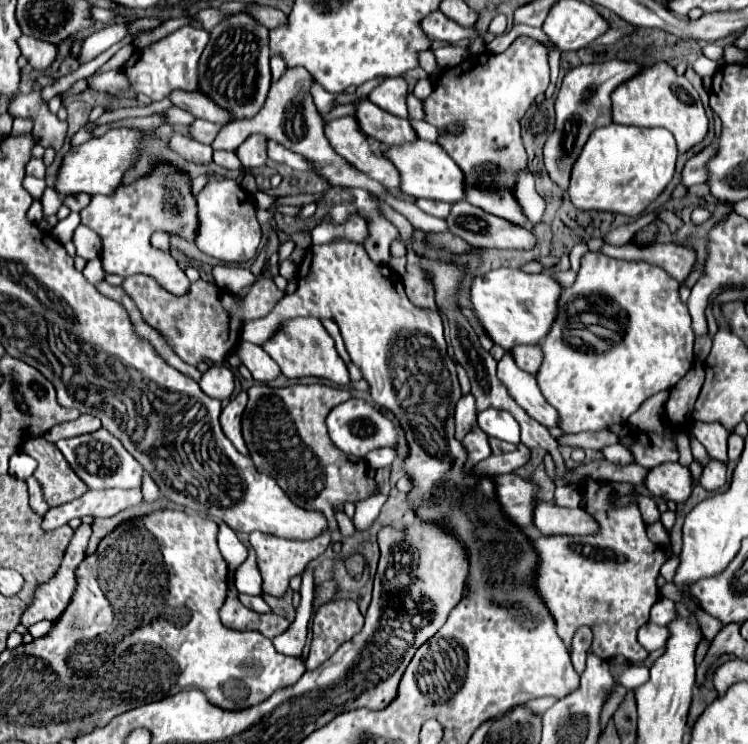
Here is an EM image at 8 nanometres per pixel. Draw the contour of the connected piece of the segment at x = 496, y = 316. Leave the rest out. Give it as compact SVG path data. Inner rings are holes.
M501 267L485 273L483 277L475 277L469 289L471 309L481 323L483 331L491 337L495 345L501 345L505 351L515 345L539 345L549 331L555 309L557 309L557 295L561 295L561 285L545 273L525 273L521 269Z

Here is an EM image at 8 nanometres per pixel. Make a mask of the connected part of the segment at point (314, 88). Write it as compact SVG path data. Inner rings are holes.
M313 83L313 85L311 85L311 95L313 95L313 101L315 101L315 105L317 105L317 109L319 109L321 113L333 109L335 95L327 93L319 83Z

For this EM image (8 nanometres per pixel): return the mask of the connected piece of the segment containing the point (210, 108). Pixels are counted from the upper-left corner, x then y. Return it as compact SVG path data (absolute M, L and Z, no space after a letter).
M173 91L169 95L169 99L173 101L175 107L179 109L185 109L189 113L193 113L195 117L199 119L205 119L205 121L211 121L211 123L219 123L219 125L225 125L229 121L233 121L233 113L219 107L213 99L209 99L207 95L199 93L199 91Z

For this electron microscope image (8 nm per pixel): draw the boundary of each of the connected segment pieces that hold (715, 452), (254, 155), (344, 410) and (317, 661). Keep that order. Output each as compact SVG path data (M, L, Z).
M693 423L693 435L699 439L699 443L707 449L709 457L715 461L721 461L727 465L727 437L729 433L723 427L717 427L717 423Z
M251 135L245 143L239 145L239 161L245 165L245 169L253 169L267 163L267 149L265 149L265 137L263 135Z
M349 399L337 405L327 417L327 427L333 443L347 455L355 455L355 457L365 457L369 451L379 447L397 447L397 439L401 431L387 415L383 415L377 407L373 407L363 399Z
M335 599L319 607L313 619L313 641L305 661L307 671L327 661L351 635L361 631L363 615L353 599Z

